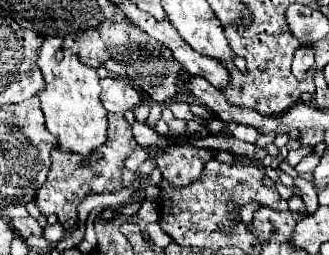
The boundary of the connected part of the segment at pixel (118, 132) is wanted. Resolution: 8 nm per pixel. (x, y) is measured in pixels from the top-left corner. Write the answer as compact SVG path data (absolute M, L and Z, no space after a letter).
M110 113L108 115L108 133L106 133L106 143L90 155L92 159L82 159L82 155L70 155L70 151L52 151L52 167L48 173L46 183L36 191L36 205L44 217L48 215L58 215L60 225L64 229L72 229L76 223L76 207L78 203L90 195L90 193L114 193L122 187L122 167L124 159L136 149L136 141L132 137L132 127L124 119L122 113Z

